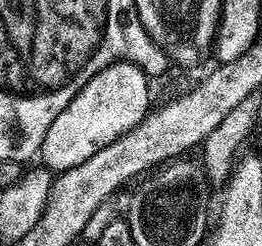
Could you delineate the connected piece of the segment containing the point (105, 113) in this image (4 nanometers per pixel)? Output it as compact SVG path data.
M118 61L92 75L76 99L72 99L56 119L52 119L52 127L48 127L40 150L41 164L55 174L80 167L84 159L92 159L96 151L132 131L132 127L142 122L152 108L149 84L151 82L144 70L130 61Z

